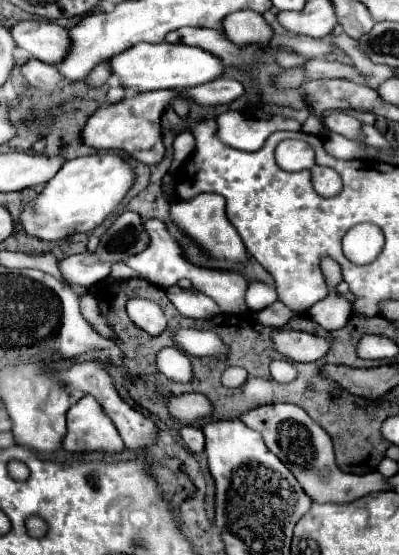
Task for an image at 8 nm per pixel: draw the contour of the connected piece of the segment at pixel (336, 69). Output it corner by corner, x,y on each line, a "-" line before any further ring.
313,59
303,63
301,67
305,71
307,81
309,79
323,79
323,77
345,77
353,79
355,83
363,83
363,77
355,71
355,67
343,65
339,61
327,61
327,59

